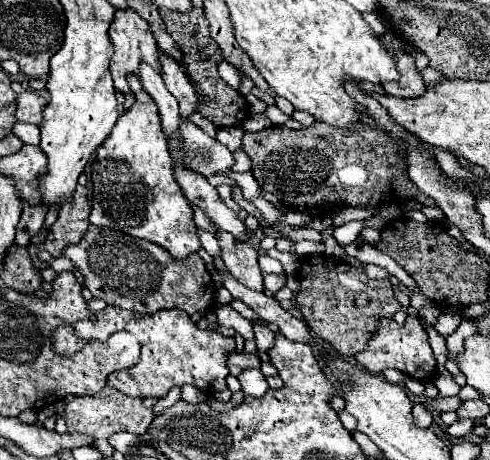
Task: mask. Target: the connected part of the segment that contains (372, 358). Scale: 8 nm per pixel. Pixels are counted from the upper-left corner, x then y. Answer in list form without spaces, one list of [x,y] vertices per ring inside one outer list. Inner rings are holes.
[[[407,318],[403,326],[399,326],[395,320],[381,320],[377,336],[369,340],[369,346],[363,352],[355,354],[355,360],[359,366],[367,368],[373,374],[381,374],[385,368],[395,368],[417,380],[431,380],[435,370],[435,358],[427,332],[417,318]]]

